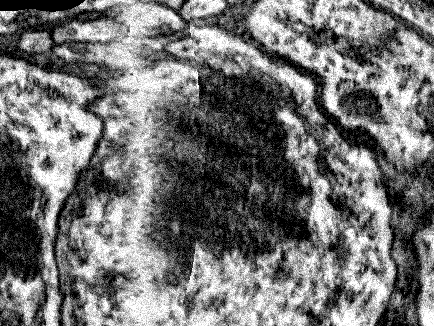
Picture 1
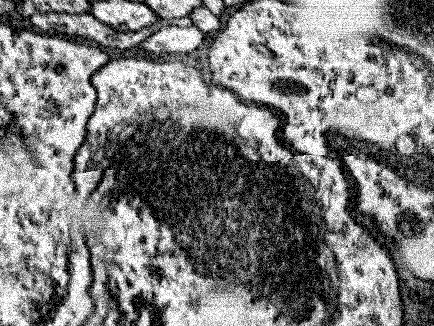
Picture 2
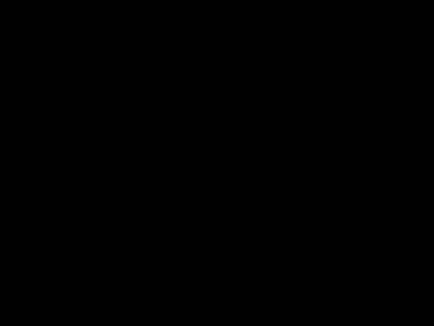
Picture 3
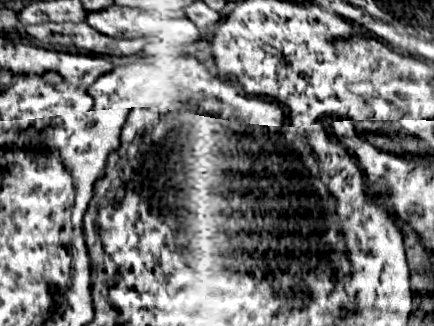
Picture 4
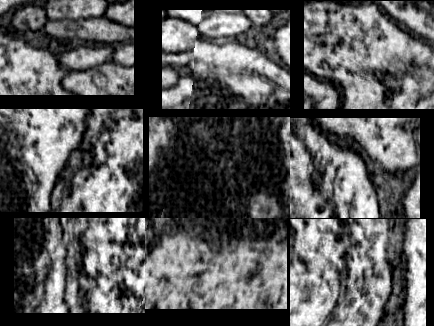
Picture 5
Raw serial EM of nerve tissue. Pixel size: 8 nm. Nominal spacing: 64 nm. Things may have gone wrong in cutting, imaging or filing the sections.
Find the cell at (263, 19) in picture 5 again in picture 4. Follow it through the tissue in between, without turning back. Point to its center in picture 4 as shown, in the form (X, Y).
(198, 13)

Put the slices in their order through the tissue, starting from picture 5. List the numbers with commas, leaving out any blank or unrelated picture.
5, 1, 4, 2

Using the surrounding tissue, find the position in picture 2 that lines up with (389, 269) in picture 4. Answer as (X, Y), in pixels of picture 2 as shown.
(384, 279)

